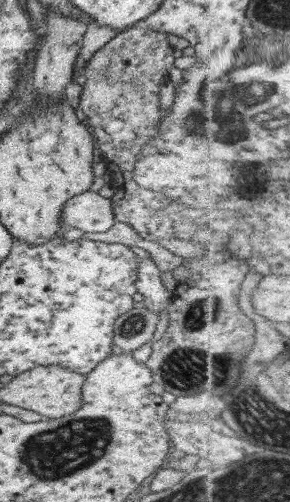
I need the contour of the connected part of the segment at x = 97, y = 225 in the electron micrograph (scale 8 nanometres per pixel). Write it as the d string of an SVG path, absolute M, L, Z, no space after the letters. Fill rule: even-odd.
M91 190L70 197L61 210L63 232L76 228L85 233L105 233L113 223L110 199Z

